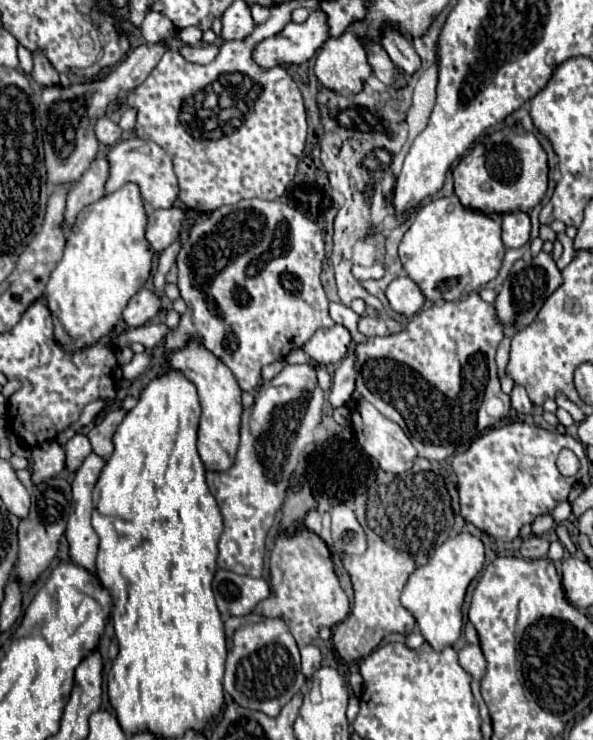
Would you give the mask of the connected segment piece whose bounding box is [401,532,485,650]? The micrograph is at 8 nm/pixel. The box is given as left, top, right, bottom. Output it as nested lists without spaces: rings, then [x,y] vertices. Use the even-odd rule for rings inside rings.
[[[459,532],[457,536],[447,538],[443,546],[435,548],[427,564],[419,566],[409,576],[409,582],[405,584],[401,594],[401,604],[415,616],[421,634],[435,650],[443,650],[445,646],[451,646],[459,638],[463,628],[461,608],[463,608],[465,592],[471,580],[481,572],[483,564],[485,564],[483,542],[469,532]]]

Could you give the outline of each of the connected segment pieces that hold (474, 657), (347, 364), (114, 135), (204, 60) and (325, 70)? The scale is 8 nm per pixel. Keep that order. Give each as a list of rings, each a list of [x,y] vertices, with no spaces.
[[[467,644],[463,650],[459,650],[459,664],[473,676],[473,696],[481,708],[481,718],[485,724],[491,724],[491,718],[489,718],[489,710],[483,702],[483,696],[481,696],[481,690],[479,690],[479,684],[485,676],[485,670],[487,670],[487,660],[483,656],[483,650],[479,644]]]
[[[351,350],[351,352],[347,354],[347,358],[345,358],[345,360],[339,364],[339,368],[335,370],[333,386],[331,386],[331,396],[329,396],[329,402],[331,402],[333,406],[343,406],[347,400],[353,398],[355,378],[357,378],[355,362],[357,362],[357,354]]]
[[[103,118],[99,120],[99,124],[95,124],[95,134],[97,134],[97,140],[105,146],[113,146],[121,140],[121,134],[123,130],[119,128],[119,124],[111,122],[109,118]]]
[[[201,44],[201,46],[181,46],[179,52],[193,64],[209,64],[219,54],[219,46],[215,44]]]
[[[361,22],[361,24],[353,24],[353,26],[345,32],[345,36],[341,36],[341,38],[337,38],[337,40],[329,38],[329,40],[321,46],[321,50],[319,50],[319,54],[317,54],[317,62],[315,62],[315,74],[317,74],[317,78],[319,78],[319,82],[321,82],[323,86],[327,86],[327,88],[331,88],[331,90],[335,90],[335,92],[339,92],[341,88],[349,88],[351,92],[359,92],[359,88],[363,86],[363,80],[371,74],[371,68],[369,68],[369,64],[367,64],[365,48],[363,48],[363,44],[357,40],[359,36],[371,38],[371,34],[367,32],[367,26],[365,26],[363,22]]]

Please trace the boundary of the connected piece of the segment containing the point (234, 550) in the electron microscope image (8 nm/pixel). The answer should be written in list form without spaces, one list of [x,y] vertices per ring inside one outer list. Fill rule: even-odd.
[[[315,360],[307,364],[287,364],[279,376],[263,384],[255,394],[255,404],[243,410],[241,446],[233,468],[223,474],[207,472],[207,486],[217,500],[225,524],[217,556],[217,566],[223,570],[253,578],[263,576],[267,534],[285,500],[285,490],[297,466],[297,458],[311,442],[313,430],[321,420],[325,392],[319,388],[317,368],[319,364]]]

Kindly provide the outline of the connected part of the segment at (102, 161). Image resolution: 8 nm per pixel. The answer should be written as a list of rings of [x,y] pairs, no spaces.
[[[99,156],[91,162],[89,170],[81,176],[81,180],[75,184],[75,188],[67,196],[67,210],[65,210],[67,228],[75,224],[75,216],[81,212],[85,204],[95,202],[99,200],[99,196],[105,194],[107,178],[109,178],[109,160],[105,156]]]

